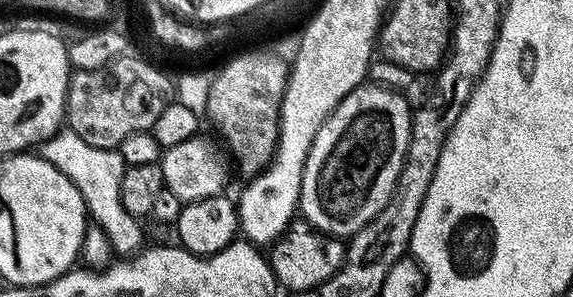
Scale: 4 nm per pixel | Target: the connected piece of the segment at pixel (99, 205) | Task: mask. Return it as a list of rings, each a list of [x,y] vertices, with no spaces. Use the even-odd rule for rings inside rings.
[[[65,126],[53,137],[40,143],[39,156],[68,176],[70,182],[78,188],[83,203],[86,204],[88,217],[94,225],[103,230],[110,242],[112,253],[127,258],[142,249],[142,223],[125,210],[120,196],[121,182],[127,165],[118,149],[95,148],[91,144],[86,144],[70,127]]]

